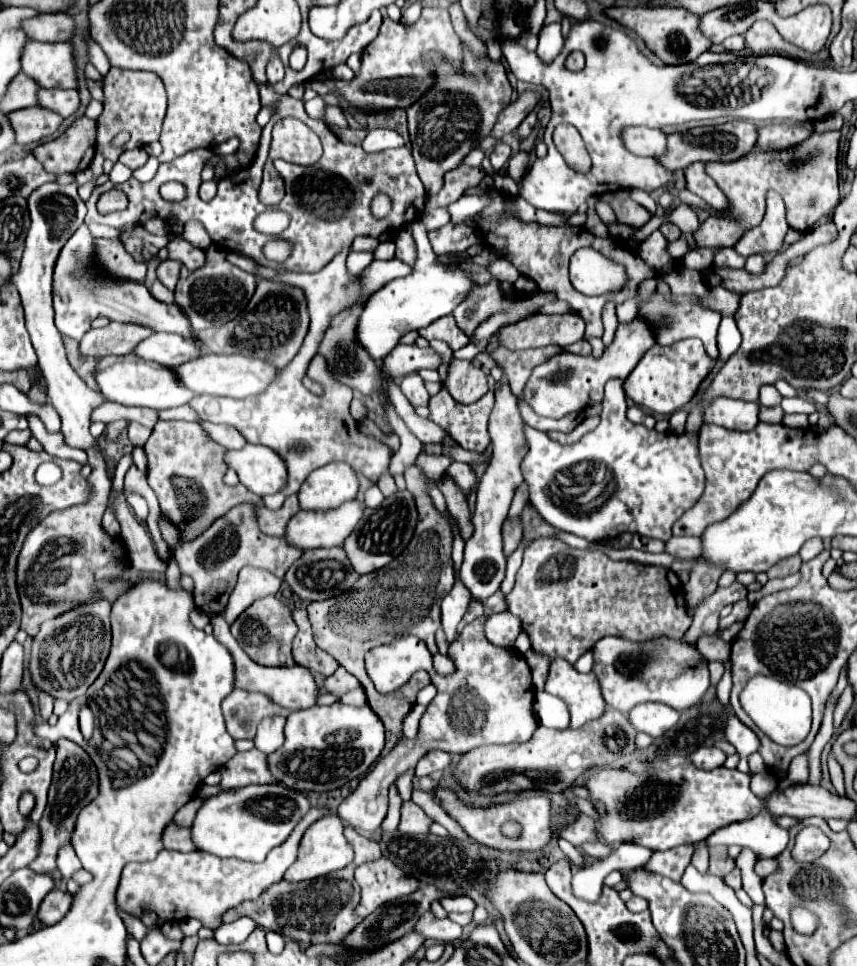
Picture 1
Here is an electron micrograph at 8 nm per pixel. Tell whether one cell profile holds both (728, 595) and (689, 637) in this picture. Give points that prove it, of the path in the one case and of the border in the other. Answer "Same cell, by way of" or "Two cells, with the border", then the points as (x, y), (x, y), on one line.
Same cell, by way of (701, 617)

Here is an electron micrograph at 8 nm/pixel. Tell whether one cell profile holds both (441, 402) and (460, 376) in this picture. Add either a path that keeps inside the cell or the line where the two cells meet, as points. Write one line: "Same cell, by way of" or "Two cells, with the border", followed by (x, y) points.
Two cells, with the border (446, 386), (452, 397), (458, 403), (463, 404), (475, 403), (489, 391)

